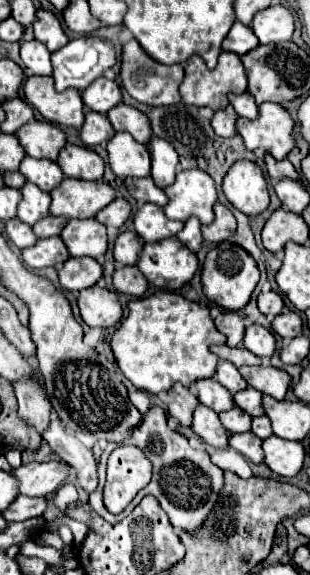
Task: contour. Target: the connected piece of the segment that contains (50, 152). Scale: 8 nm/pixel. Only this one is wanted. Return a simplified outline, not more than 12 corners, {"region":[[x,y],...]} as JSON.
{"region":[[38,120],[16,136],[28,156],[58,160],[66,134]]}

